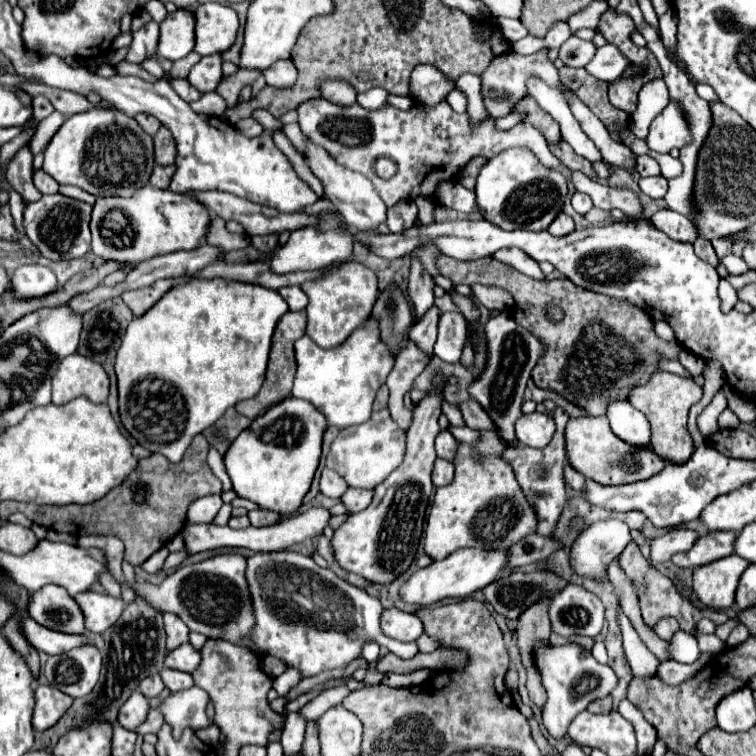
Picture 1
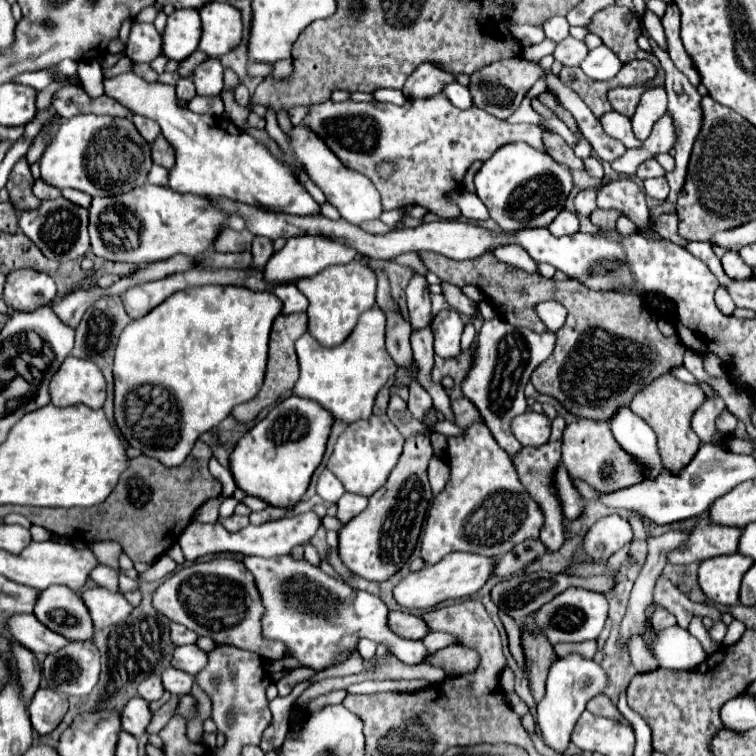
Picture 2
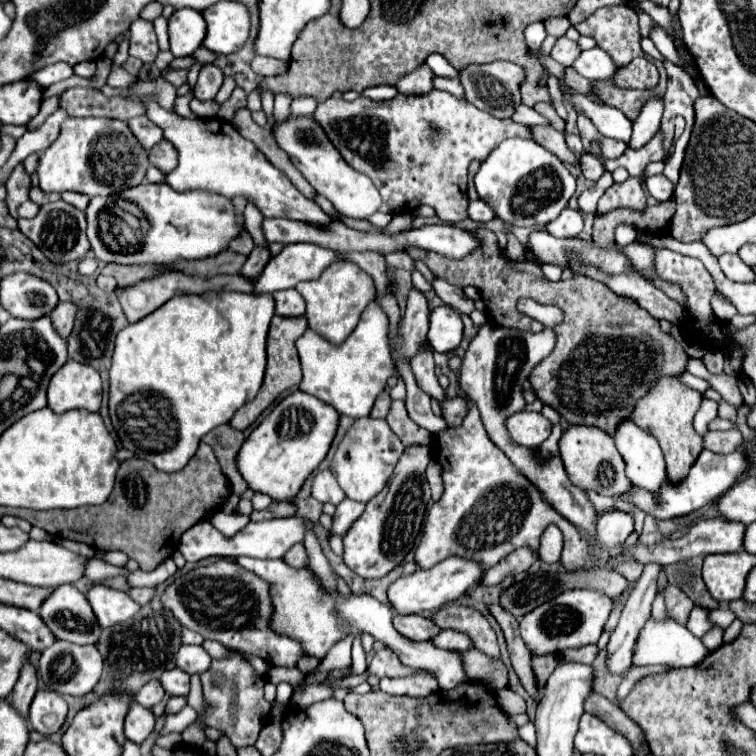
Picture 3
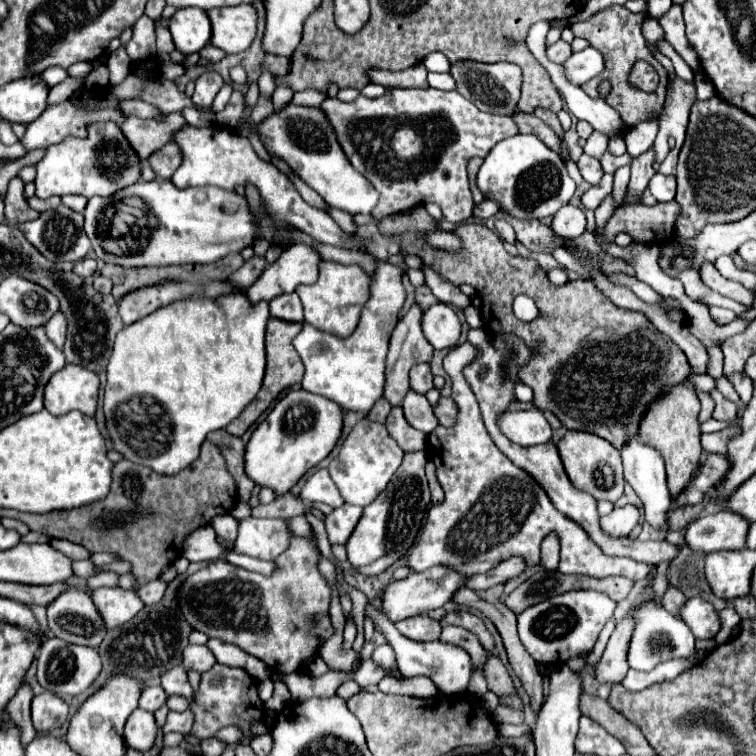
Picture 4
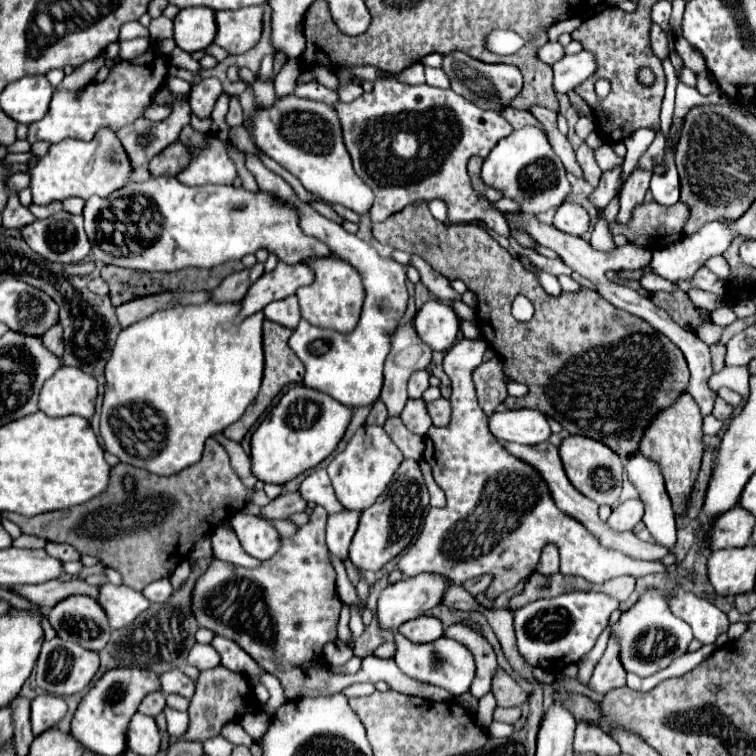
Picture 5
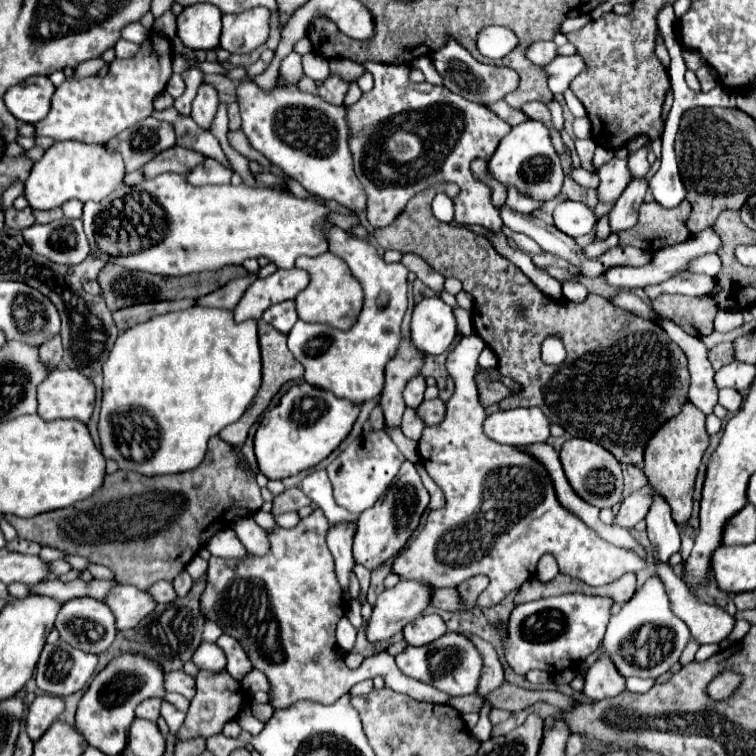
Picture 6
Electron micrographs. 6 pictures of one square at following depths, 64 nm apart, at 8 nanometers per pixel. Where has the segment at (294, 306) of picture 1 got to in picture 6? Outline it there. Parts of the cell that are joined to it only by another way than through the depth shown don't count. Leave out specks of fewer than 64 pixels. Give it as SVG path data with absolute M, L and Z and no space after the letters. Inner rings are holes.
M288 300L284 304L276 304L272 308L268 308L262 316L262 320L266 320L268 324L272 324L276 330L280 330L282 334L288 334L292 330L292 326L296 324L298 320L298 314L296 314L296 308L294 308L294 302Z

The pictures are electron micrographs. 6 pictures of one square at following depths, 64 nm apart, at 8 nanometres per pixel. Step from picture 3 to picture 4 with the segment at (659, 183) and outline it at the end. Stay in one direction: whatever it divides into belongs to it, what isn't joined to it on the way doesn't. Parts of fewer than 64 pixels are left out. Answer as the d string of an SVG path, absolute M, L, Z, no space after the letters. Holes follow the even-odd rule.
M654 174L650 184L648 184L652 196L658 202L672 202L676 196L677 183L674 176L662 176L662 174Z

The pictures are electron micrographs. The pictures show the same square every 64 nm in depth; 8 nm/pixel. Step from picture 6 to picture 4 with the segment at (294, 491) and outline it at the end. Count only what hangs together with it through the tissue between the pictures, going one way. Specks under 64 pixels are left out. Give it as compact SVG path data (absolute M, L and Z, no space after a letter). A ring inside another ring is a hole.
M290 492L276 496L270 504L260 504L252 510L252 516L256 518L294 518L294 516L302 516L306 512L306 506L300 498L292 496Z

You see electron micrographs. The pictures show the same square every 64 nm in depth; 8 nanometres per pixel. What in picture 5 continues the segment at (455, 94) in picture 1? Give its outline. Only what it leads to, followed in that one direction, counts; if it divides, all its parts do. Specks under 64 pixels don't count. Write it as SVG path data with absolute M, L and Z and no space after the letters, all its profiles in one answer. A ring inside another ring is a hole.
M424 66L424 72L426 72L426 84L436 86L436 88L450 88L448 76L446 76L440 68L430 68L430 66Z

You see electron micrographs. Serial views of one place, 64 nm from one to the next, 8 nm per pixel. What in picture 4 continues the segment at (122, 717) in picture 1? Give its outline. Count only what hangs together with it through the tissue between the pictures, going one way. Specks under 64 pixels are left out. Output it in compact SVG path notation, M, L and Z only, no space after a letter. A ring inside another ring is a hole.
M136 708L130 714L126 728L124 728L126 746L130 746L138 752L148 752L156 742L156 734L158 734L158 726L156 726L154 714Z

